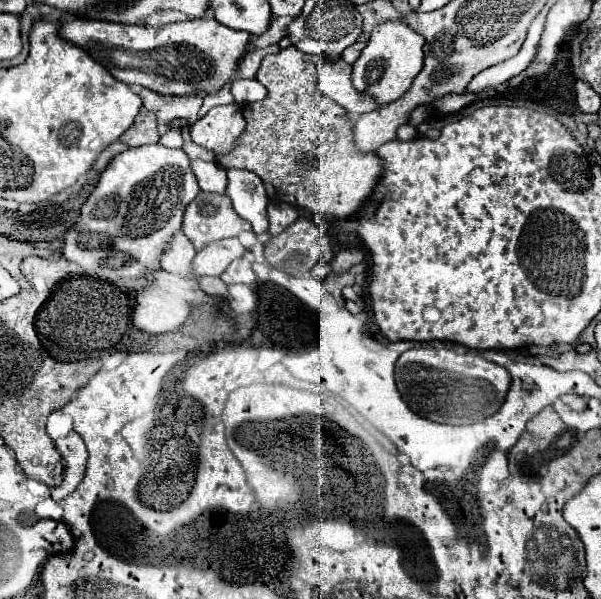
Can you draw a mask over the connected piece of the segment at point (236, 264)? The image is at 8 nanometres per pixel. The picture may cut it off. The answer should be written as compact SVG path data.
M237 258L229 264L229 268L221 274L225 284L251 284L255 282L255 274L251 270L251 262L247 258Z

